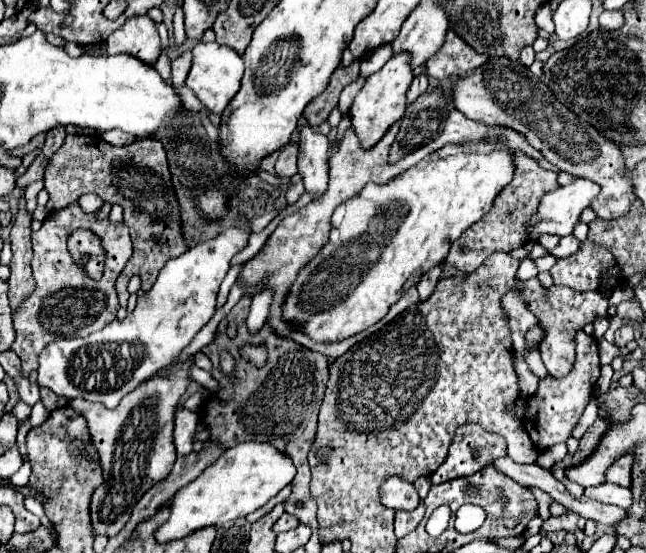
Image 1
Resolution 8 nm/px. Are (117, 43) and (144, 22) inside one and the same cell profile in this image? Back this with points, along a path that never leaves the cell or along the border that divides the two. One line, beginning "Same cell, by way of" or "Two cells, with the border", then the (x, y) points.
Same cell, by way of (137, 38)

